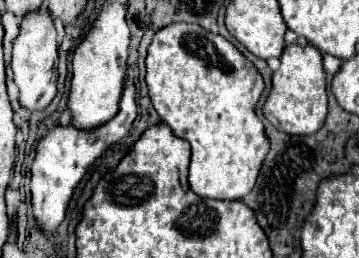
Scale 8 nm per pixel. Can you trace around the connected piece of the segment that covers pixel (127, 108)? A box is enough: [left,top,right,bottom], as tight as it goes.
[30,84,136,236]

